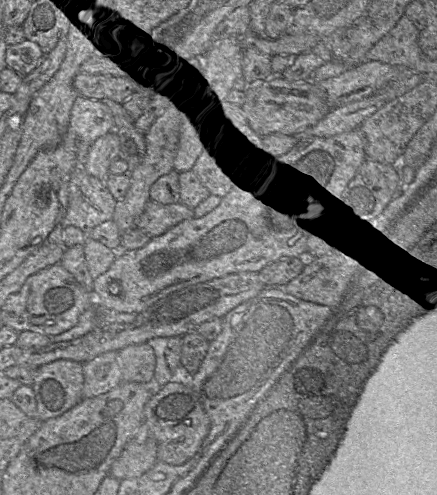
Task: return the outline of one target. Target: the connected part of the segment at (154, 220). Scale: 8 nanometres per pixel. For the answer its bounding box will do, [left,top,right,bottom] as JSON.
[136,201,193,238]

